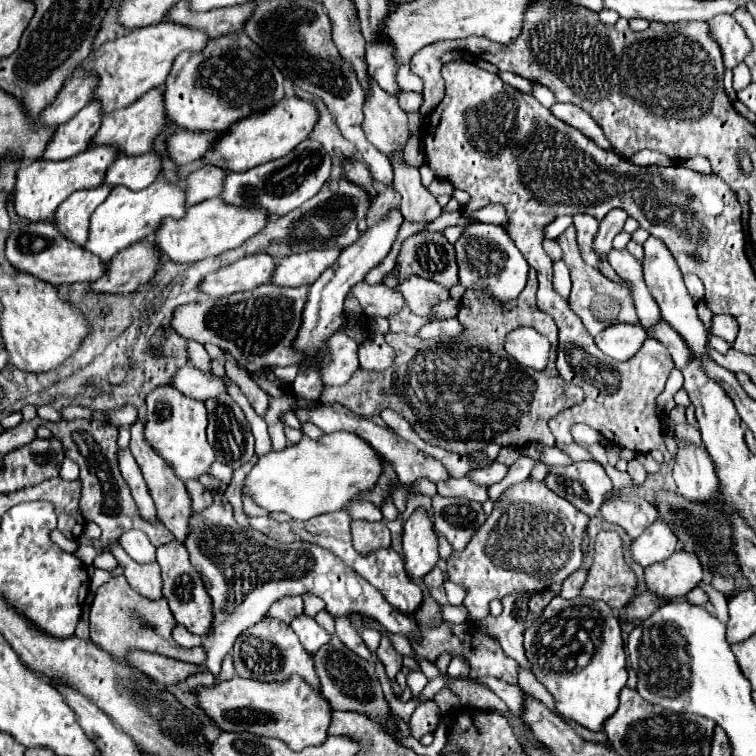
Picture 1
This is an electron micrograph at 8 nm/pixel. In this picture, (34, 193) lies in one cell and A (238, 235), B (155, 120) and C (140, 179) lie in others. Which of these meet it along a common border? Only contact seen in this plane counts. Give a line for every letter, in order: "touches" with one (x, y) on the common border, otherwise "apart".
A: apart
B: touches (107, 145)
C: touches (107, 167)

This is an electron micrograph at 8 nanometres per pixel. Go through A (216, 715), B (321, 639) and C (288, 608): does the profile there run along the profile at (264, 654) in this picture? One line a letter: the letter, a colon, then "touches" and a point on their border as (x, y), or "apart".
A: touches (280, 681)
B: touches (299, 640)
C: touches (277, 620)

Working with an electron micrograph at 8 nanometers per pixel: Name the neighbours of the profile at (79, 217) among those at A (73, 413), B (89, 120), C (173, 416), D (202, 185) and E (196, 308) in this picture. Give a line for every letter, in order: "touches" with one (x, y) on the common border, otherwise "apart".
A: apart
B: apart
C: apart
D: apart
E: apart

